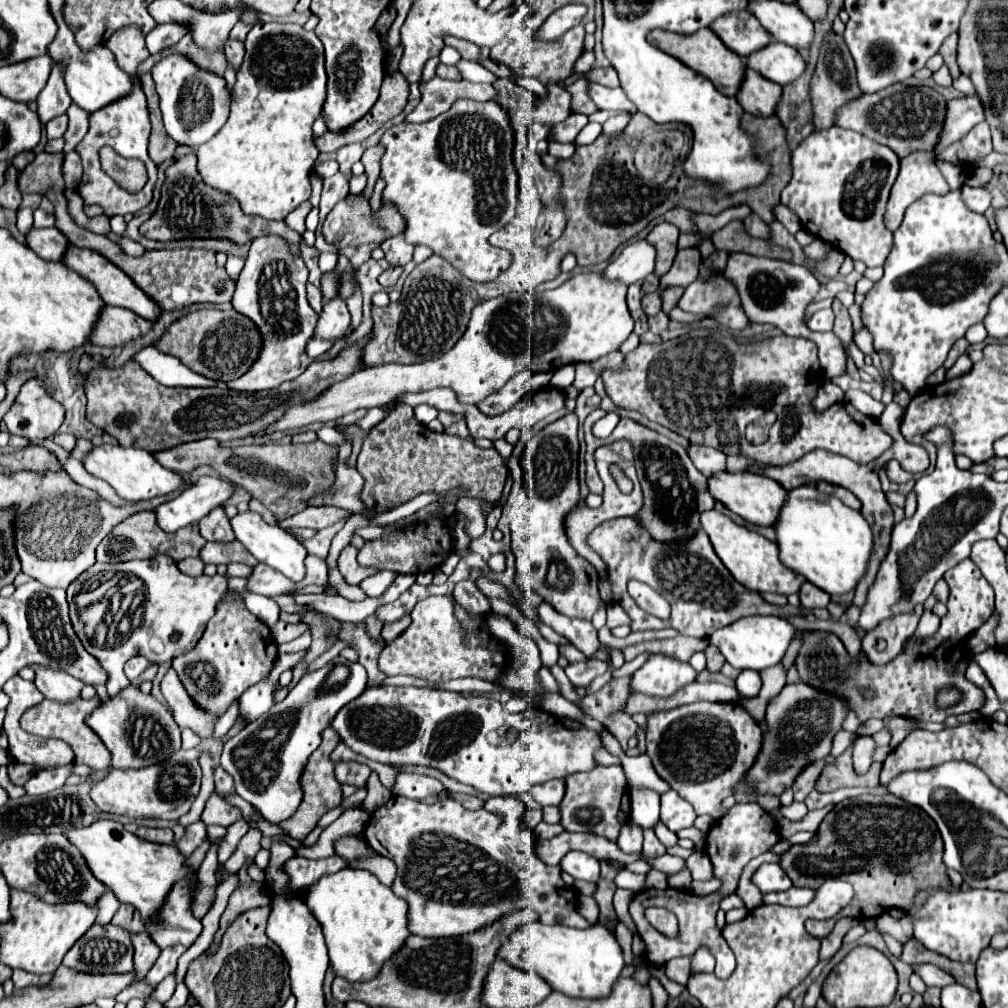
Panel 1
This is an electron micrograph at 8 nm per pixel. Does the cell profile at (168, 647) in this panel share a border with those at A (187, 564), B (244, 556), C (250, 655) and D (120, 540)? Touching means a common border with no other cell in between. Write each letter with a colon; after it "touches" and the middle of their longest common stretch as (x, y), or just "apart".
A: touches (184, 572)
B: touches (241, 562)
C: touches (204, 629)
D: touches (153, 556)

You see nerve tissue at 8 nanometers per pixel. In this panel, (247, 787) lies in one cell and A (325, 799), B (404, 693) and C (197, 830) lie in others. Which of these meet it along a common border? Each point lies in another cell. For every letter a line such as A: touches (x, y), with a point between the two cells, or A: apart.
A: touches (300, 775)
B: touches (346, 704)
C: apart

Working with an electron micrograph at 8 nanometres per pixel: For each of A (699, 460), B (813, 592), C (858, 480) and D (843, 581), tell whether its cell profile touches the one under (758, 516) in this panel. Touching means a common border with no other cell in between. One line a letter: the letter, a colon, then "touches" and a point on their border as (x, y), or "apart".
A: touches (717, 474)
B: apart
C: touches (759, 473)
D: touches (782, 509)

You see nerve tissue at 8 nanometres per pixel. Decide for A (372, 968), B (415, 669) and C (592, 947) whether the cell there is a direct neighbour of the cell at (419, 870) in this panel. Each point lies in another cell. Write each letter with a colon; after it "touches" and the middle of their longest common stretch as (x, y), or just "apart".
A: touches (408, 908)
B: apart
C: touches (581, 928)

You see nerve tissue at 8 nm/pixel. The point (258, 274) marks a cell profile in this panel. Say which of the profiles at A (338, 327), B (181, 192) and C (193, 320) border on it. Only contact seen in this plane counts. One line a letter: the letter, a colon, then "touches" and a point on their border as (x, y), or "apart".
A: touches (315, 325)
B: touches (282, 238)
C: touches (261, 335)

